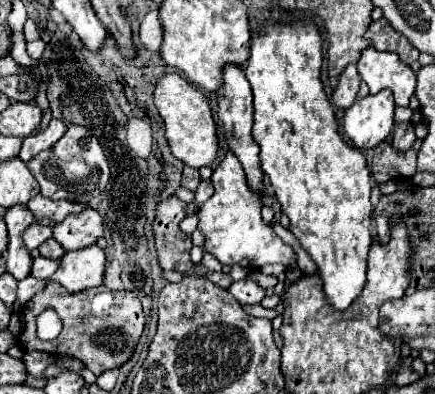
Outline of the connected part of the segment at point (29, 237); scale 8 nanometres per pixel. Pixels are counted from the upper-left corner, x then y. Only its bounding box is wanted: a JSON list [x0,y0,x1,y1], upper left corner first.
[21,221,53,251]

